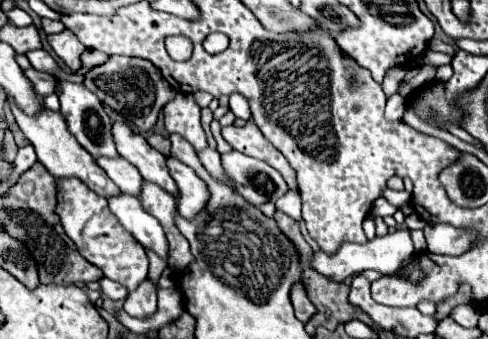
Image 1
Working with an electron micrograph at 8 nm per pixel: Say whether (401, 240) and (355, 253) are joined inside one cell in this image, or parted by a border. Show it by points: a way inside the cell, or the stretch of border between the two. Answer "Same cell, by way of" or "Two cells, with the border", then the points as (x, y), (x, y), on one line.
Same cell, by way of (381, 260)

